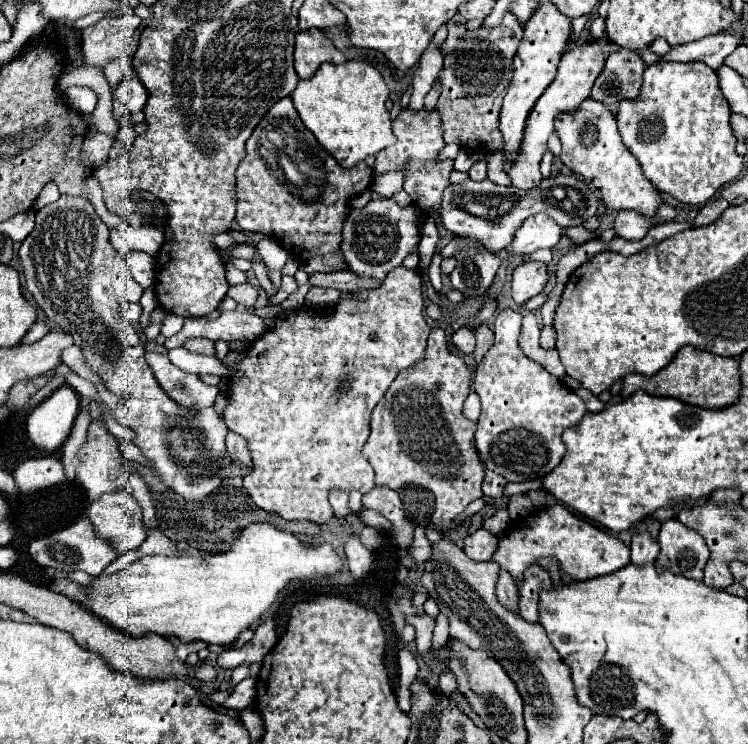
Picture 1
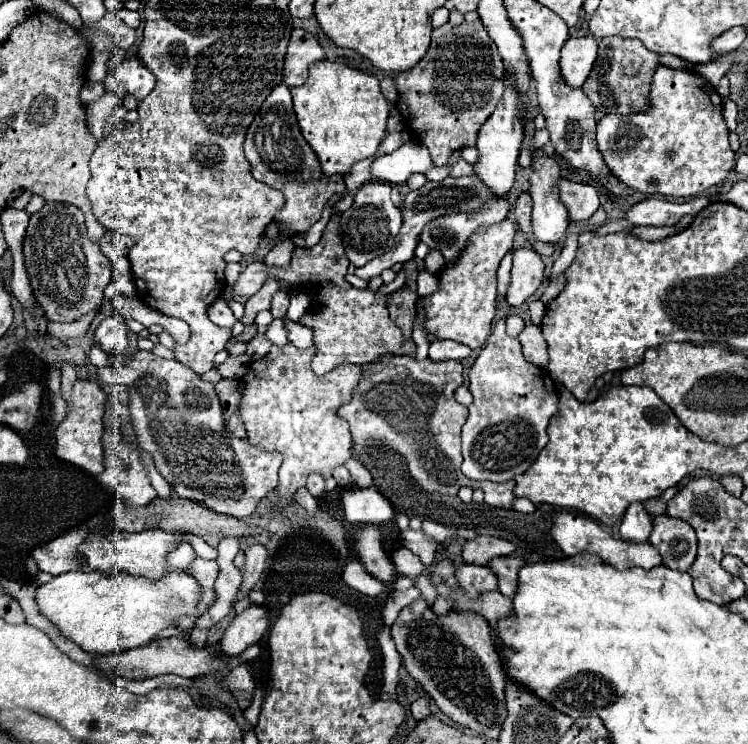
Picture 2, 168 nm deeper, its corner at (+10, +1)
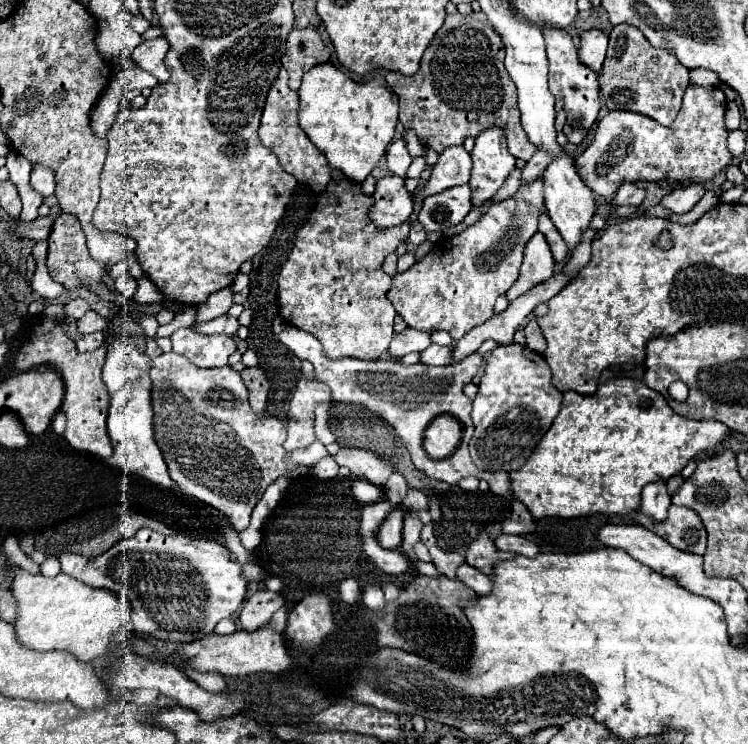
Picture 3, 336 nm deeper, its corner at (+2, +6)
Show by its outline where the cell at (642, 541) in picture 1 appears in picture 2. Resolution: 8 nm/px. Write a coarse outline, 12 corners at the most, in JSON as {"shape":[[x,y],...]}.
{"shape":[[631,503],[621,523],[625,541],[649,539],[653,519],[643,503]]}

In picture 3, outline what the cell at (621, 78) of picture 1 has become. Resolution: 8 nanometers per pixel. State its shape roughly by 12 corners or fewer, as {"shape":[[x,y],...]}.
{"shape":[[615,26],[599,88],[607,110],[671,126],[689,70],[641,30]]}

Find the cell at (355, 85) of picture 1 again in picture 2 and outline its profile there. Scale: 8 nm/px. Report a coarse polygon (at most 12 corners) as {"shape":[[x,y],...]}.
{"shape":[[343,63],[293,87],[325,175],[349,175],[385,137],[379,79]]}

